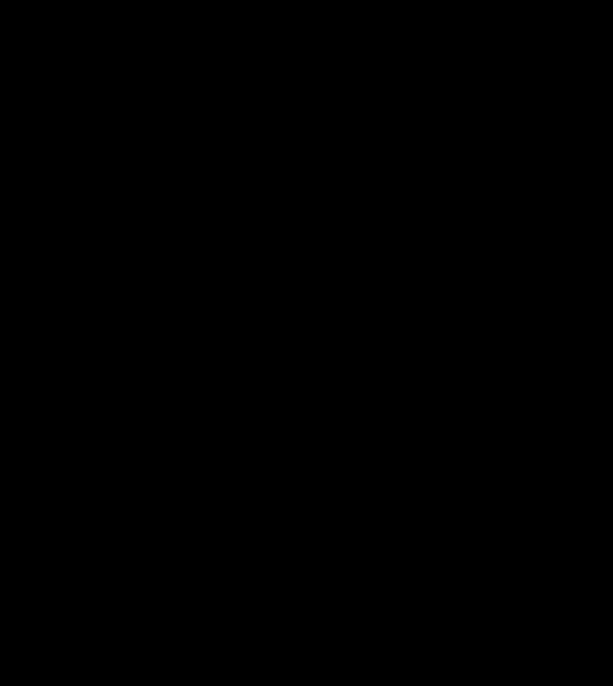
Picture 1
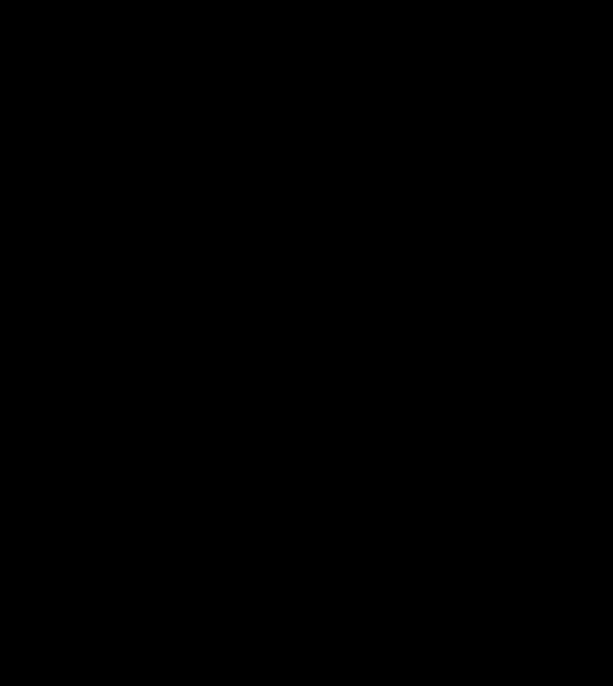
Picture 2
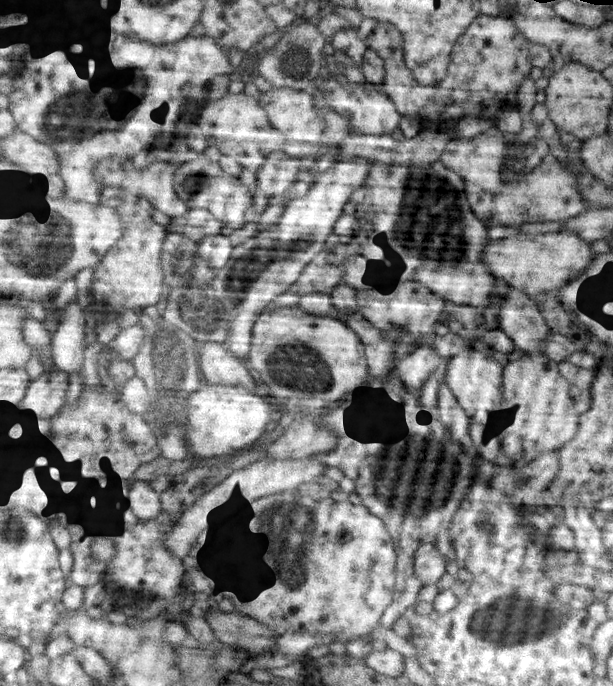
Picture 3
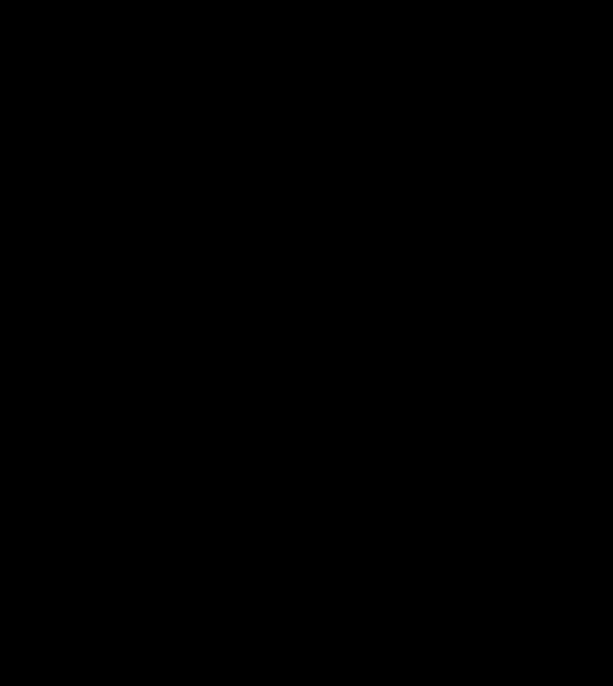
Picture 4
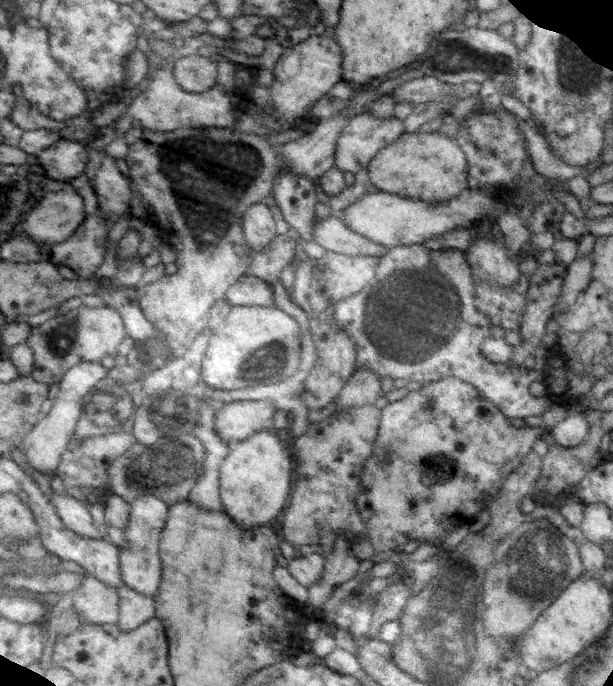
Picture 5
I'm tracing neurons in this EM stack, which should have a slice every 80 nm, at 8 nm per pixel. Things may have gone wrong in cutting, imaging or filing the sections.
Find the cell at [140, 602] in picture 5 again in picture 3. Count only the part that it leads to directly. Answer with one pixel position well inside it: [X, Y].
[8, 386]

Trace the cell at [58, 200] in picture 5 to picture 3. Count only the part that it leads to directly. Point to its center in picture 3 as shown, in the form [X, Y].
[295, 113]

